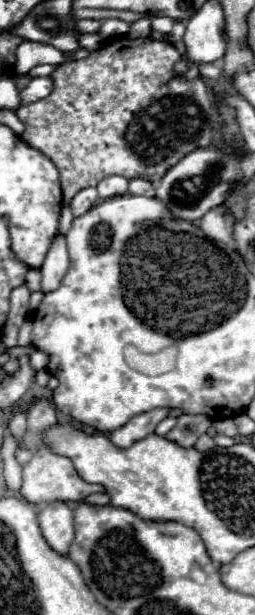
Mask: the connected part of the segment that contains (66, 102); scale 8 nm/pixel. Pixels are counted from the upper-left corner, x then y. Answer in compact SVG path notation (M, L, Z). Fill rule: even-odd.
M121 36L105 44L107 46L83 60L59 64L51 74L55 90L47 98L23 104L17 110L19 120L25 124L25 132L21 134L23 142L53 160L59 170L63 204L69 204L79 190L97 186L111 174L125 176L127 180L145 178L159 182L161 176L165 176L165 170L175 166L185 154L211 144L211 118L215 114L211 106L213 98L201 78L187 80L183 76L175 76L173 64L181 58L181 54L171 42L159 42L153 38L131 40Z

